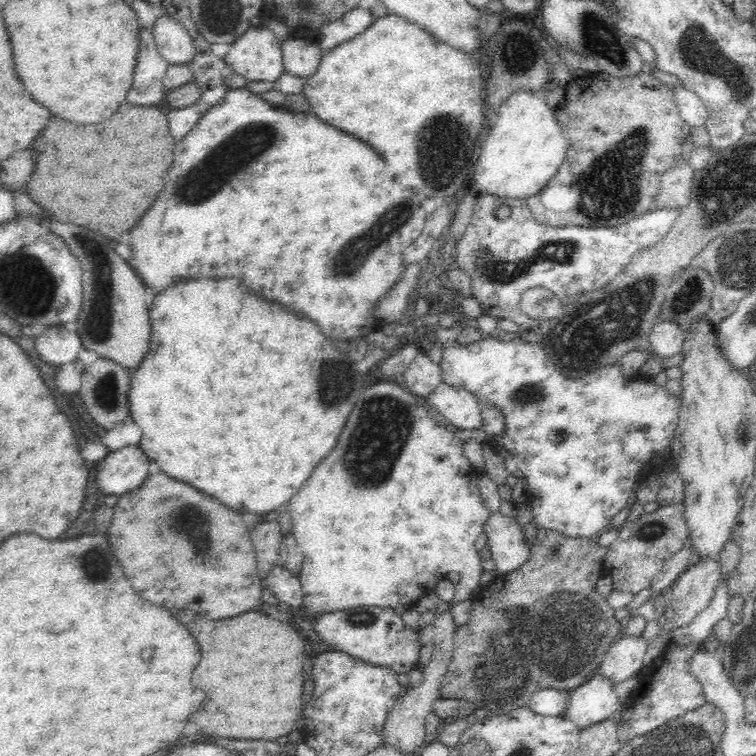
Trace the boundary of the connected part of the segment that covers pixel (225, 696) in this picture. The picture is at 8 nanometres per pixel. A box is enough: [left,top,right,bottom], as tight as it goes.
[188,612,304,741]

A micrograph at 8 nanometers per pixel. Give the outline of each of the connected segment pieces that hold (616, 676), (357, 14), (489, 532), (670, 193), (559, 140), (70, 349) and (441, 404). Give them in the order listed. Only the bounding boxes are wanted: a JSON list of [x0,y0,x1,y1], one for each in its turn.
[[596,635,647,683],[317,6,374,52],[482,512,531,574],[653,158,695,208],[472,90,568,198],[34,325,83,366],[425,382,482,430]]

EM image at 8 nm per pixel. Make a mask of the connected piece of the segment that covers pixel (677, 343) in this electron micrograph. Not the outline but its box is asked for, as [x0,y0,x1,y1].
[649,319,685,362]

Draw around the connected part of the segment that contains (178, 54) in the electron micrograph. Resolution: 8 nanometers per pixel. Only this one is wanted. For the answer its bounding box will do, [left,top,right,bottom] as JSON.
[152,14,196,64]

